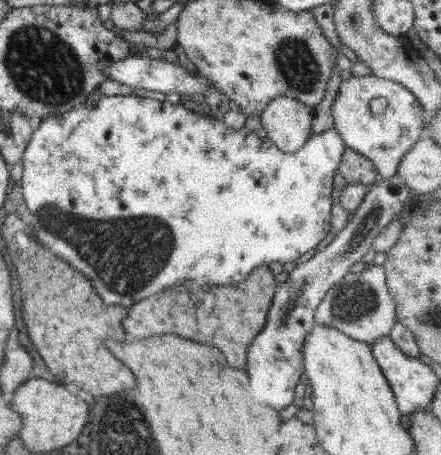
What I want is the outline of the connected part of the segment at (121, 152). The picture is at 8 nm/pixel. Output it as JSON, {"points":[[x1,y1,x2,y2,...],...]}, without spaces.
{"points":[[135,94,123,96,104,96,99,100,86,100,70,112,42,119,38,129,34,130,30,142,25,148,22,164,21,193,32,215,30,226,35,238,41,245,54,252,84,272,98,296,104,302,120,307,131,308,143,299,164,293,165,290,185,289,192,286,235,286,244,283,250,272,258,266,268,266,272,262,288,264,300,258,302,254,317,248,318,244,331,232,332,192,334,174,336,174,343,151,346,150,342,137,334,128,312,135,300,150,294,153,282,152,266,137,262,141,256,131,242,127,234,130,226,123,215,119,208,113,193,112,183,104,171,103,166,99,158,101]]}

